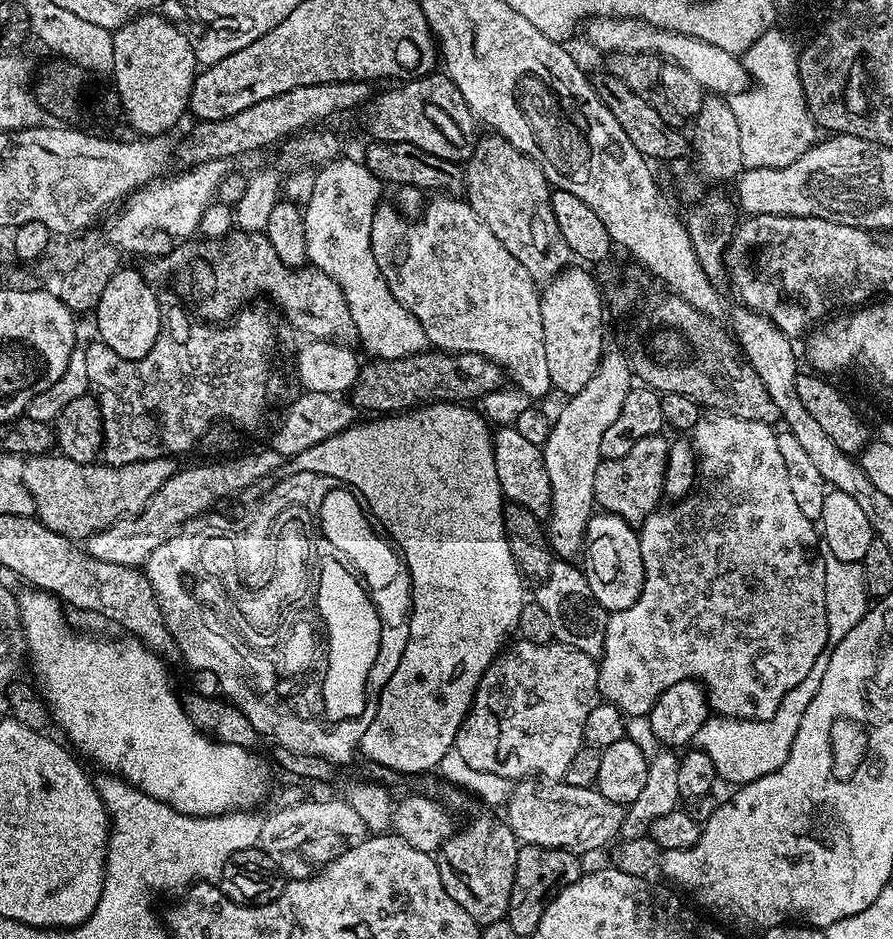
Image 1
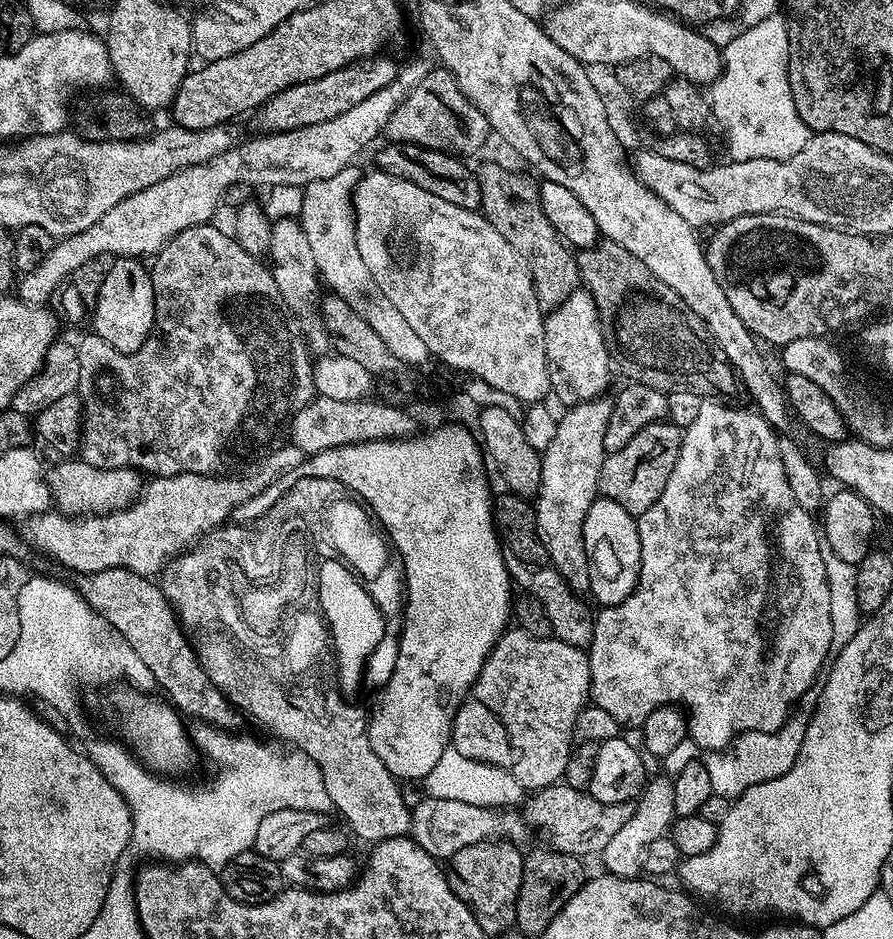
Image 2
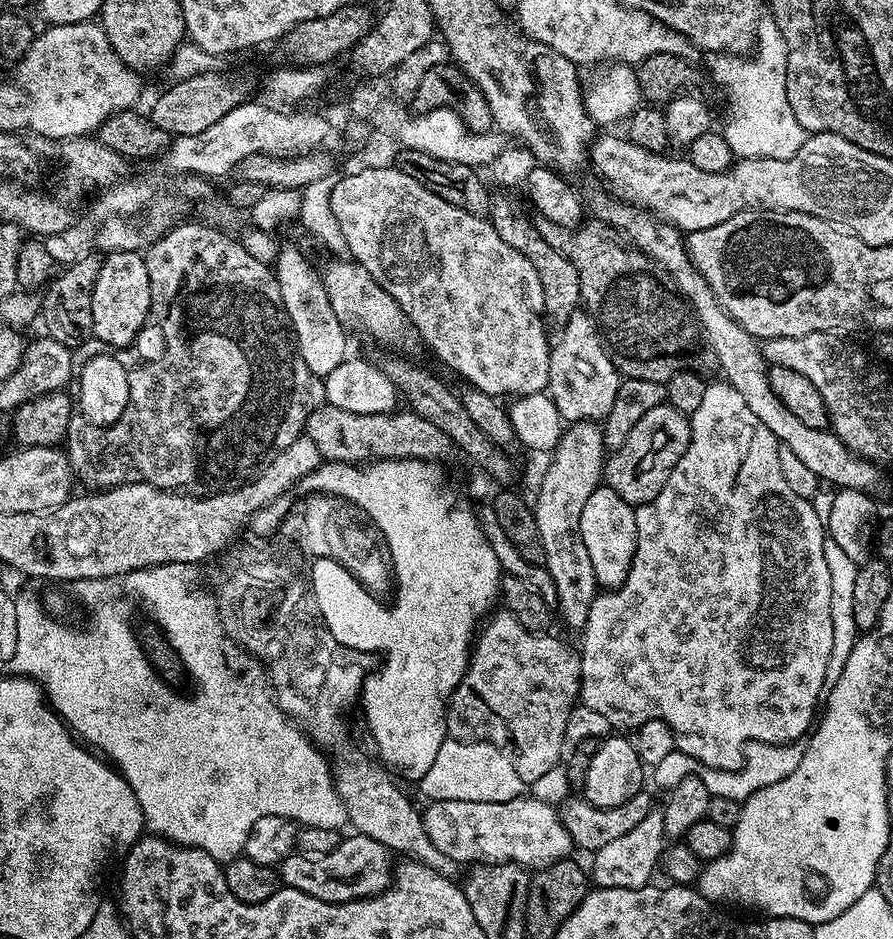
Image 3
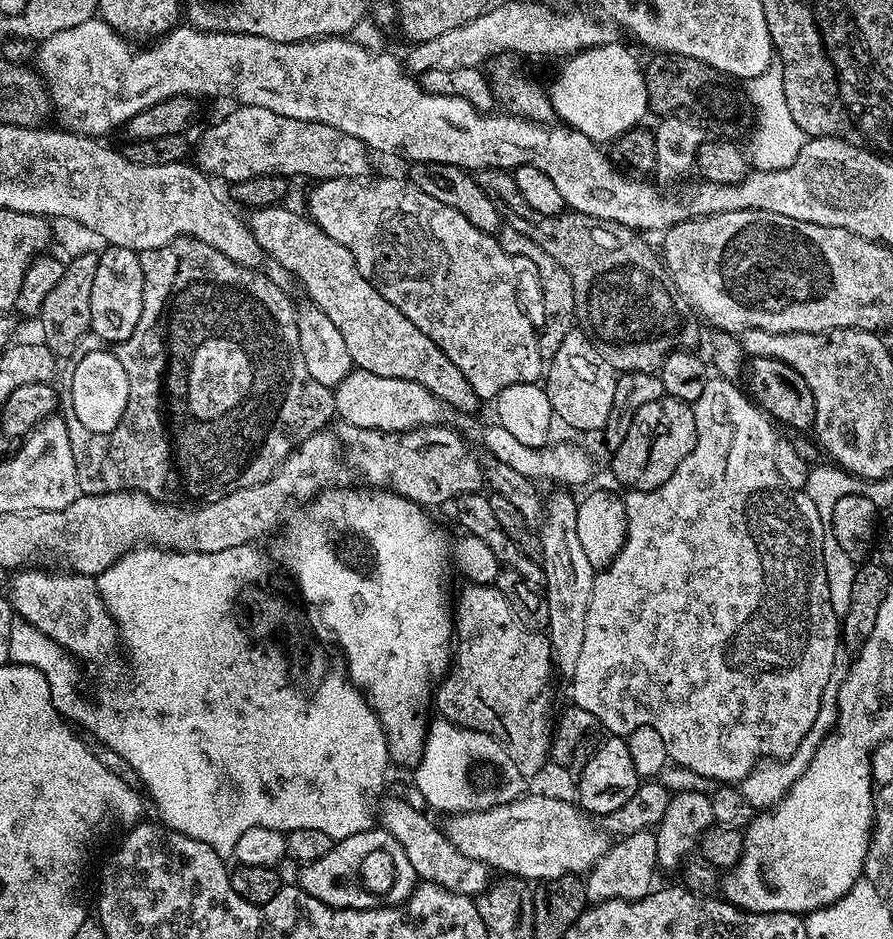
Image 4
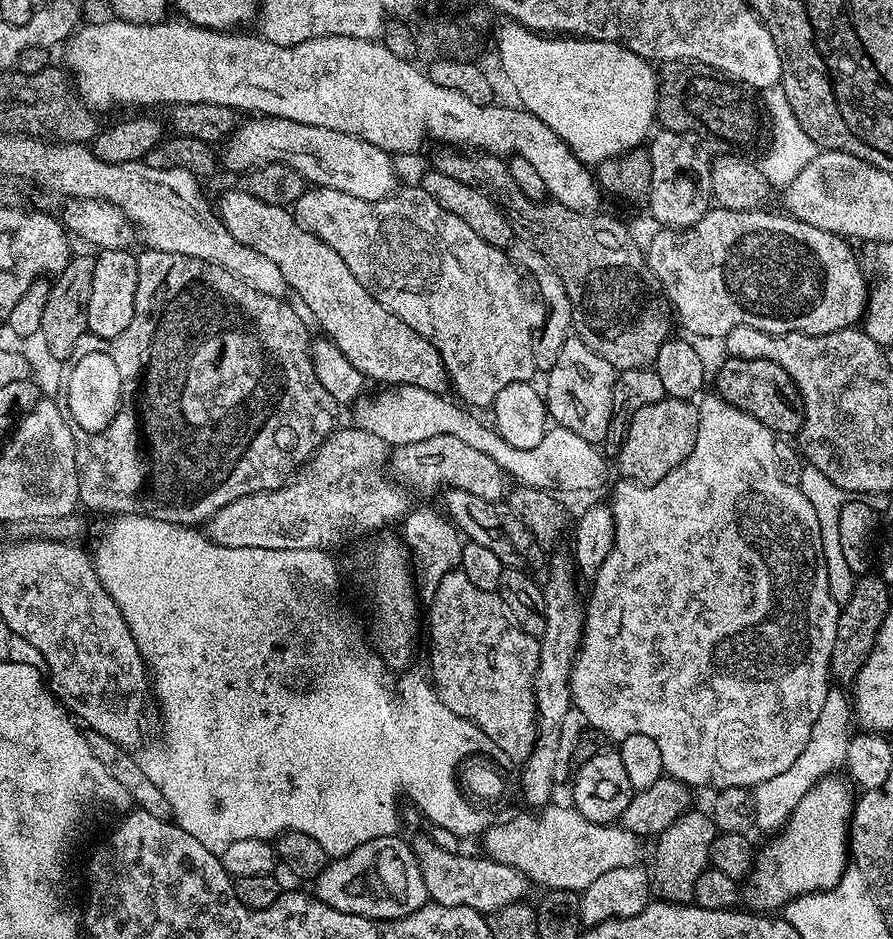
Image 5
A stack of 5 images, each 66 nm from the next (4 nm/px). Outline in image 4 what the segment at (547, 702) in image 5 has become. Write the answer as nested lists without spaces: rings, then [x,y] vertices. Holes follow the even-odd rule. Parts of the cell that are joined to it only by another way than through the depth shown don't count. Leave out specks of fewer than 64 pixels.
[[[556,490],[544,504],[544,518],[538,528],[544,587],[542,595],[548,603],[548,627],[546,635],[552,647],[552,662],[557,673],[570,674],[578,666],[582,650],[582,638],[586,634],[586,610],[590,606],[590,594],[594,590],[597,569],[582,551],[578,542],[577,501],[567,496],[567,491]]]

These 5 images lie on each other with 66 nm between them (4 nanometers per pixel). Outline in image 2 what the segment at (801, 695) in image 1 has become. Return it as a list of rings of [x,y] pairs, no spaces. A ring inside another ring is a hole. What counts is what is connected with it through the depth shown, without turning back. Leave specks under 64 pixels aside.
[[[818,678],[803,695],[795,714],[776,733],[746,731],[734,739],[730,746],[730,752],[707,755],[704,763],[707,766],[707,774],[710,775],[713,793],[733,800],[750,786],[772,781],[790,770],[790,766],[794,764],[800,753],[807,723],[810,715],[815,711],[823,688],[824,680]]]

